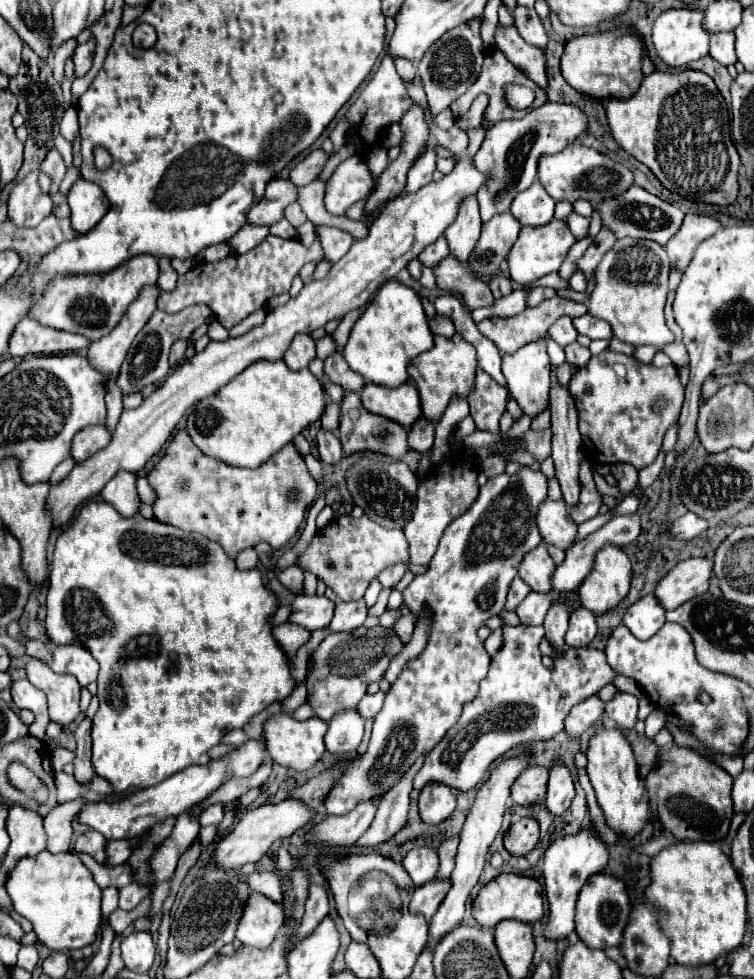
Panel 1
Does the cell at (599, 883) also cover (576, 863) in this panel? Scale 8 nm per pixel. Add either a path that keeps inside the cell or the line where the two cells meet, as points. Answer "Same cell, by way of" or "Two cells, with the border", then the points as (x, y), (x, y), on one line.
Two cells, with the border (575, 930), (574, 918), (576, 915), (576, 902), (579, 891), (583, 888), (583, 885), (585, 885), (587, 879), (591, 877), (591, 875), (602, 872)

